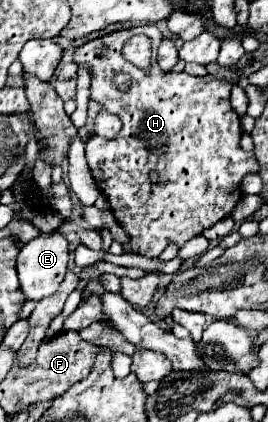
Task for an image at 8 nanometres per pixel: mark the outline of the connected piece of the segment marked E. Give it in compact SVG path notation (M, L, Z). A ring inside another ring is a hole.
M42 233L40 237L22 245L18 253L18 279L28 301L40 301L58 289L68 271L68 255L68 241L62 233Z

